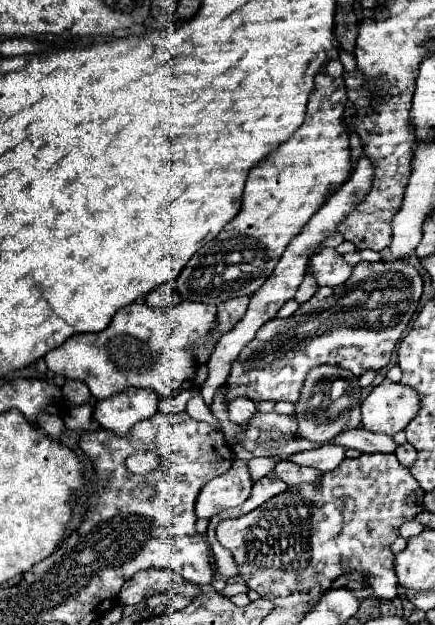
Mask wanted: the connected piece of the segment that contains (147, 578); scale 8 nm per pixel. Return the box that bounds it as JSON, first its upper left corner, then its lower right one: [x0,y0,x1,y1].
[119,568,201,606]

